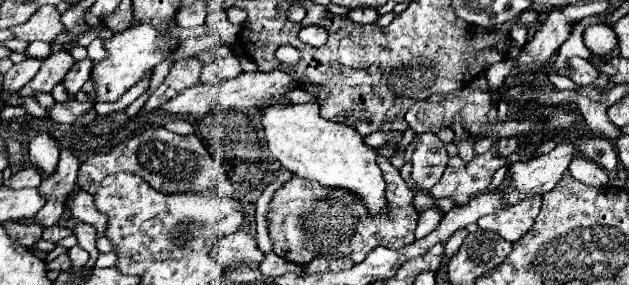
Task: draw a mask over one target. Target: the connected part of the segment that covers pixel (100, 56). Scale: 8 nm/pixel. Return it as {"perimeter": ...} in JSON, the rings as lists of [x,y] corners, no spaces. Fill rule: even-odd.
{"perimeter":[[[102,38],[92,40],[92,44],[88,46],[88,58],[92,62],[100,62],[100,60],[104,60],[108,56],[108,50],[104,48],[104,44],[106,44],[106,40],[102,40]]]}

